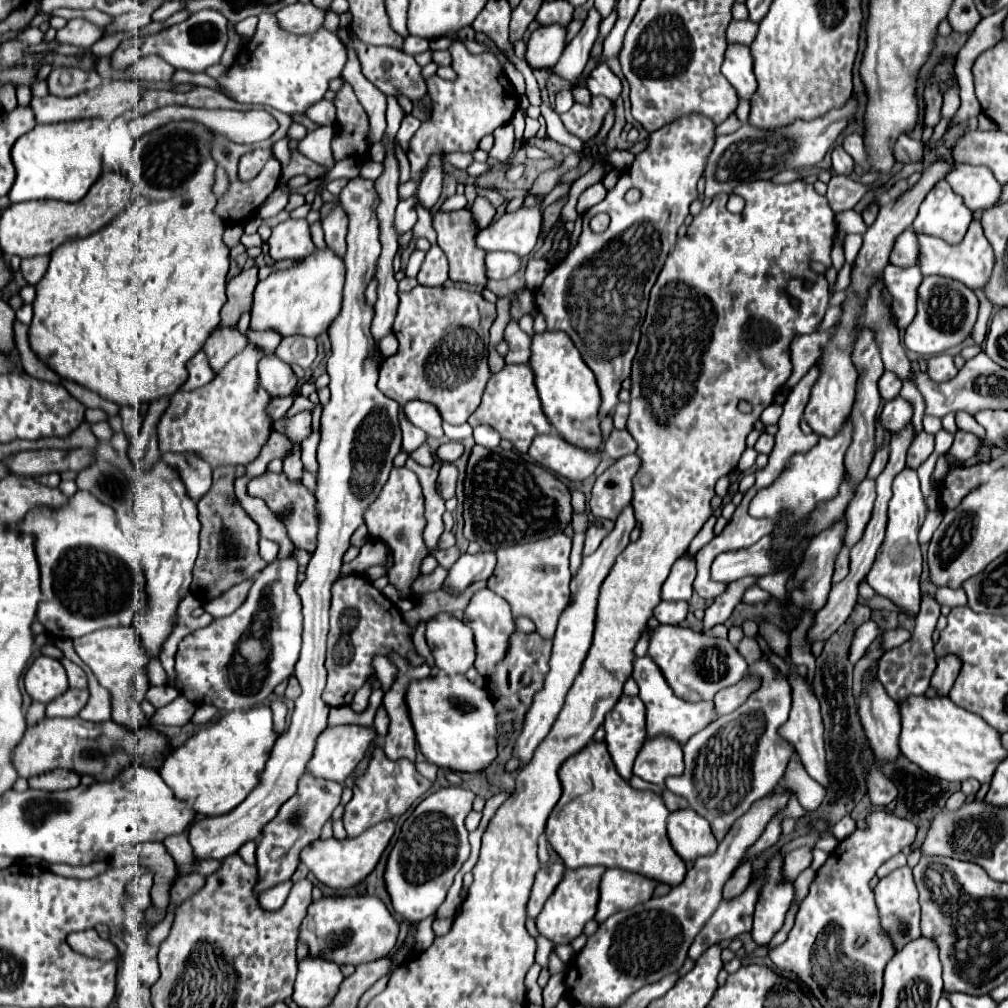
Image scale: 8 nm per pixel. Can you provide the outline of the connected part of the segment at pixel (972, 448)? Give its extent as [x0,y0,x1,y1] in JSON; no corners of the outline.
[947,431,979,463]

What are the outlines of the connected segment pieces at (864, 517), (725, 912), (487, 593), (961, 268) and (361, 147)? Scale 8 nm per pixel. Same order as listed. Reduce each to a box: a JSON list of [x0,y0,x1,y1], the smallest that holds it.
[[843,479,875,549],[689,885,757,961],[463,589,515,679],[917,219,993,289],[333,83,369,161]]

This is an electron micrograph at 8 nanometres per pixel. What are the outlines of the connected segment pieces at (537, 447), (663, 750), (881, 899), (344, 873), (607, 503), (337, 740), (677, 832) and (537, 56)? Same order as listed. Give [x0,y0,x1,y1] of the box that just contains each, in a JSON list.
[[529,435,601,481],[633,737,683,785],[875,867,921,949],[301,821,395,889],[589,455,639,521],[307,725,377,783],[667,809,717,861],[525,25,565,69]]

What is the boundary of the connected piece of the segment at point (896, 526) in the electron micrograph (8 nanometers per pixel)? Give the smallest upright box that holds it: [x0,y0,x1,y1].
[865,467,927,619]

